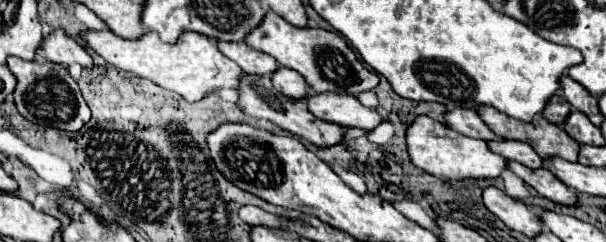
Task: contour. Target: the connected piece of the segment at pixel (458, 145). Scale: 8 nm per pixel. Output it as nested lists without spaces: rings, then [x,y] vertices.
[[[418,115],[406,129],[406,145],[410,161],[424,169],[426,173],[440,179],[478,179],[478,177],[498,177],[506,167],[506,159],[488,149],[482,139],[470,139],[428,115]]]

